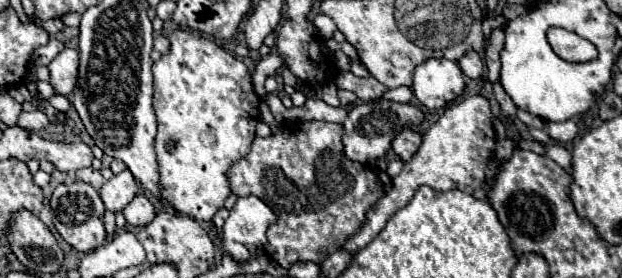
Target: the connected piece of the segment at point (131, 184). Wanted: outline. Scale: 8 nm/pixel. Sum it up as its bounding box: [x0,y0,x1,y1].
[99,170,139,212]

